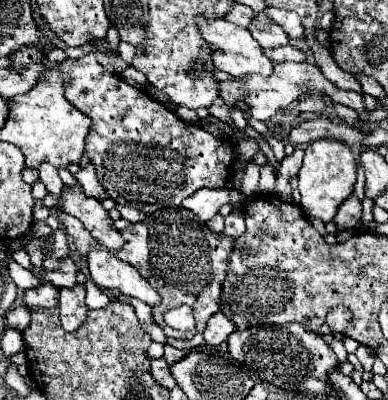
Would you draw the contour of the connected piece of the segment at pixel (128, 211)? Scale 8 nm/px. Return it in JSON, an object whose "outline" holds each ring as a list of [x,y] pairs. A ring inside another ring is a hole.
{"outline":[[[115,206],[119,212],[121,212],[121,216],[125,218],[125,220],[129,220],[129,222],[139,222],[139,220],[143,220],[145,218],[145,212],[139,212],[139,210],[135,210],[135,208],[131,208],[131,206]]]}

